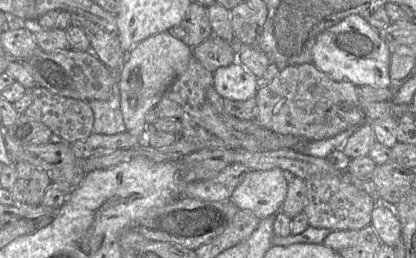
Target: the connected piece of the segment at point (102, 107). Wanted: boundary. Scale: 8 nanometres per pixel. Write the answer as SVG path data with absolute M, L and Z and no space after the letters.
M118 72L111 97L107 100L91 100L89 104L94 114L92 134L115 135L126 132L120 108Z

